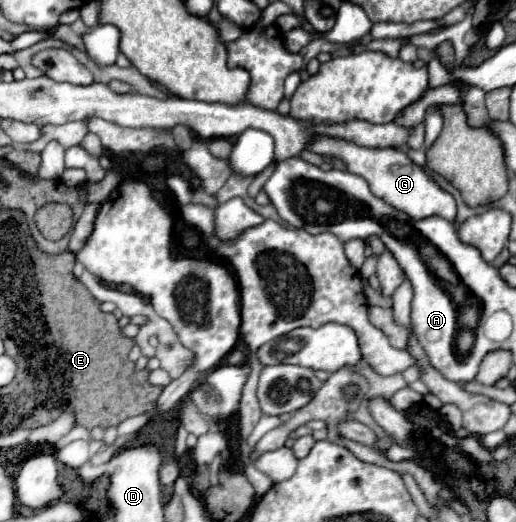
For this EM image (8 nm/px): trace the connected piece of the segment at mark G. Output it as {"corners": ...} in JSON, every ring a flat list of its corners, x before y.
{"corners":[[317,138,309,146,309,150,333,158,341,158,347,164,347,170,365,178,369,182,371,192,391,204,393,208,405,212,407,216,421,220,429,216,441,216,449,222,455,222,457,216,457,204,455,198,445,192,421,166,417,166,405,152,399,148,363,148,353,142,345,140,333,140,333,138]]}

